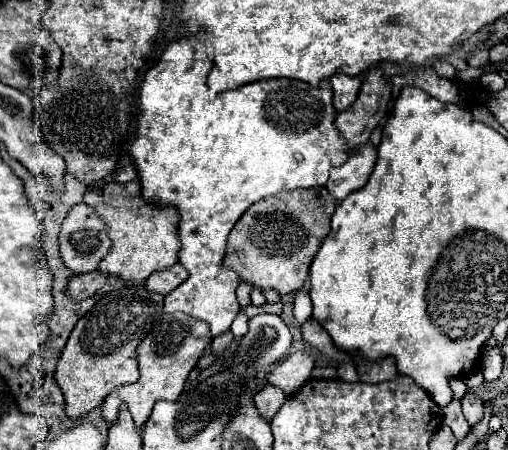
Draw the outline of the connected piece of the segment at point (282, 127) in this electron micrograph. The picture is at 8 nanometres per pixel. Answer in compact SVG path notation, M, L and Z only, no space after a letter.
M199 30L195 34L187 34L187 36L181 36L179 40L171 42L167 46L167 50L163 52L161 60L157 62L157 66L153 66L147 74L145 74L145 80L141 84L141 90L139 90L139 116L137 116L137 138L133 140L129 152L131 156L135 158L135 164L137 164L137 170L139 170L139 178L141 178L141 184L143 184L143 198L149 200L149 202L157 202L157 204L171 204L179 210L181 214L181 222L179 222L179 236L181 236L181 250L179 250L179 262L187 268L189 272L189 278L179 284L173 292L169 292L165 296L165 312L175 312L175 310L181 310L193 318L199 318L199 320L205 320L211 328L211 334L213 336L219 336L221 332L229 330L233 318L239 314L241 306L237 302L237 296L235 296L235 290L237 290L237 284L239 284L239 276L235 270L227 268L223 264L225 260L225 246L227 246L227 236L229 232L233 230L235 222L243 216L243 212L255 204L257 200L261 198L267 198L267 196L275 196L283 190L295 190L295 188L311 188L311 186L325 186L327 180L329 180L329 170L335 168L335 166L341 166L343 160L347 160L349 156L349 148L343 144L343 138L339 136L339 132L335 130L333 126L333 120L335 120L335 110L333 110L333 104L331 104L331 88L329 86L319 86L319 88L313 88L311 84L307 82L301 82L301 80L291 80L291 78L269 78L269 80L261 80L261 82L249 82L249 84L243 84L239 88L233 88L233 90L227 90L227 92L219 92L219 94L213 94L211 98L207 98L207 84L205 84L205 78L209 74L209 70L213 68L211 64L211 58L209 58L209 40L211 40L211 34L207 30Z

